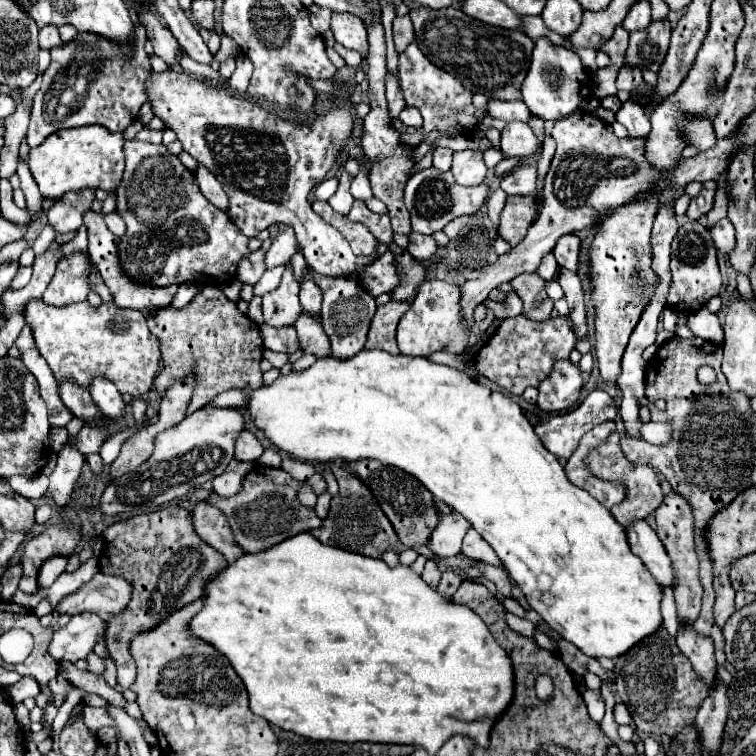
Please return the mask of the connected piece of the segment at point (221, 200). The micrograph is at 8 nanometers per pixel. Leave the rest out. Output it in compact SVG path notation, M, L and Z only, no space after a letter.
M198 165L198 169L196 169L196 181L198 181L198 185L200 185L202 195L204 195L212 205L216 205L216 207L222 209L222 211L228 209L228 197L226 197L226 193L224 193L222 185L216 181L216 177L214 177L204 165Z

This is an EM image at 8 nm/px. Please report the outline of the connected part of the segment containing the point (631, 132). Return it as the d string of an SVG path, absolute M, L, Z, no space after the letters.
M626 101L622 103L620 111L616 113L616 119L628 129L628 137L630 139L636 139L636 137L648 137L650 133L650 121L644 113L644 109L634 103L634 101Z

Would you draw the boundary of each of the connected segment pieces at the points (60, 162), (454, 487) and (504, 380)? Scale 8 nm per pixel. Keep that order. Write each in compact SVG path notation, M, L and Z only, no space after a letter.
M100 125L62 129L46 137L46 141L30 149L30 171L40 187L42 197L60 199L68 191L104 189L116 191L124 173L124 137L110 133Z
M360 351L358 355L346 359L346 361L336 361L332 357L328 359L320 359L316 361L310 369L302 371L302 373L288 373L282 375L274 381L272 387L260 387L256 391L246 389L250 393L250 403L248 403L248 411L254 419L254 423L266 433L266 437L276 445L278 451L296 457L300 461L310 461L310 463L328 463L336 457L342 457L346 461L358 461L358 459L378 459L384 465L392 465L398 467L410 475L414 475L438 501L446 503L448 507L452 507L454 511L462 513L464 517L468 517L468 521L472 523L472 527L490 543L490 547L496 551L496 555L500 557L502 565L506 567L506 571L510 573L512 581L518 583L518 587L522 589L526 601L530 603L530 607L554 629L558 631L566 641L574 643L584 655L600 659L600 657L620 657L624 655L628 649L632 649L632 645L638 645L644 637L656 633L662 627L662 613L660 613L660 601L662 601L662 587L674 587L676 581L676 573L672 569L672 561L662 545L662 541L658 539L658 535L650 529L650 525L646 521L636 521L630 531L626 531L608 509L604 509L604 505L600 505L588 491L584 489L576 489L566 477L564 477L564 469L558 463L558 457L554 457L536 437L534 427L530 425L530 421L526 419L524 411L520 409L518 403L514 403L510 397L506 397L500 391L492 391L488 385L482 385L474 379L470 379L466 373L446 367L446 365L438 365L432 363L424 357L406 357L406 355L390 355L384 351Z
M524 315L504 319L496 333L486 341L486 345L476 355L476 369L482 377L500 385L512 395L522 395L526 387L538 387L548 373L552 373L554 363L568 359L578 337L574 333L570 319L548 319L532 321Z

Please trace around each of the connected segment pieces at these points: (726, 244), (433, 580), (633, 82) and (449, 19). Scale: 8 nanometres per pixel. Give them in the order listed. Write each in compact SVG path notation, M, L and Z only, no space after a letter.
M728 217L720 219L718 223L714 223L710 227L710 233L712 233L712 239L714 239L714 245L720 253L730 253L734 249L734 243L736 243L736 231L734 231L734 225L730 223Z
M426 561L424 571L422 571L422 579L424 579L432 589L438 587L438 583L440 583L440 571L438 571L438 567L436 567L434 561Z
M623 66L616 79L616 86L618 90L632 91L641 82L643 82L642 71L638 67L626 67Z
M404 1L410 7L410 17L416 31L416 45L440 69L452 73L472 93L482 93L488 99L520 101L520 85L528 73L534 41L522 31L508 31L486 25L468 17L462 9L430 9Z

